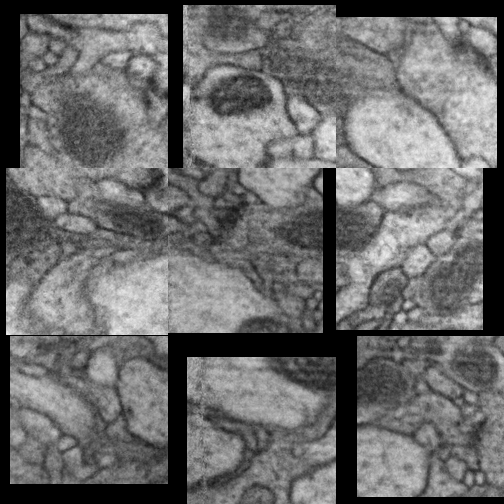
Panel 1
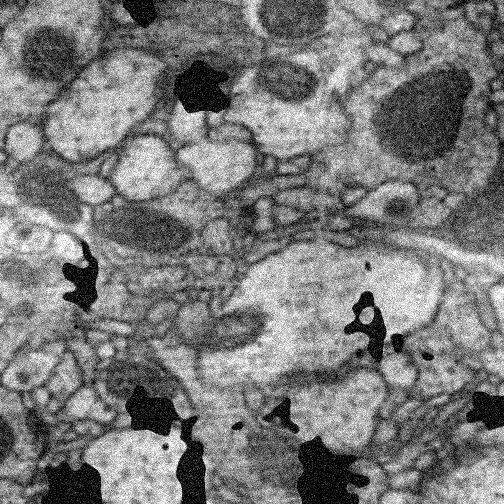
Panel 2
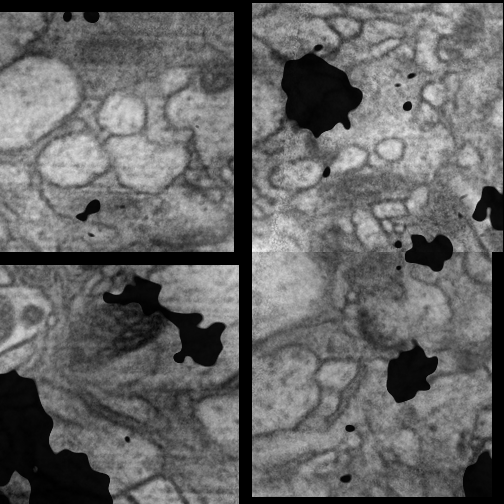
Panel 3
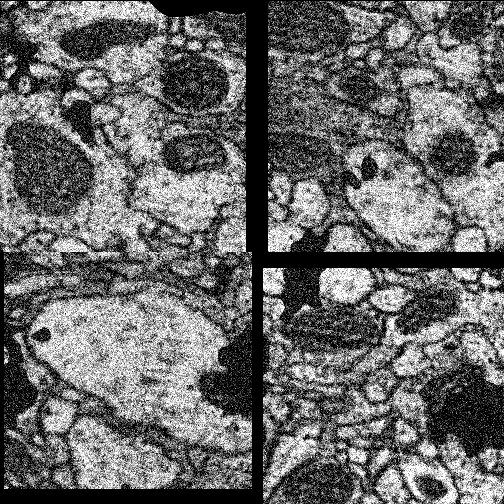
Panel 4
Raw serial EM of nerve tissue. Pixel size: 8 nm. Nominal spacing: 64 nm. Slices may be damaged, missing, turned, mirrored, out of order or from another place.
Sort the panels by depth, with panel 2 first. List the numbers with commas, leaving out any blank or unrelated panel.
2, 4, 1, 3

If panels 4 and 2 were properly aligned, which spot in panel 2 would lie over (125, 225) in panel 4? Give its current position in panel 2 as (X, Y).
(344, 160)

